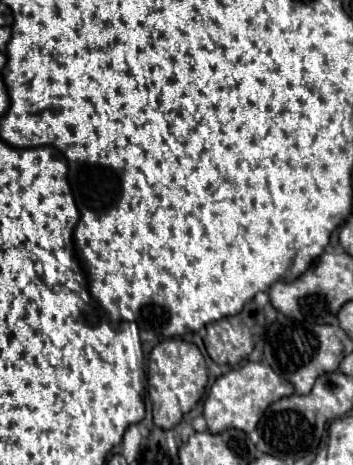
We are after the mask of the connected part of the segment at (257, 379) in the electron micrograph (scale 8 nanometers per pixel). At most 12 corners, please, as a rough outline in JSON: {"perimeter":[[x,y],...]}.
{"perimeter":[[247,362],[215,380],[203,416],[211,432],[253,432],[293,384]]}

